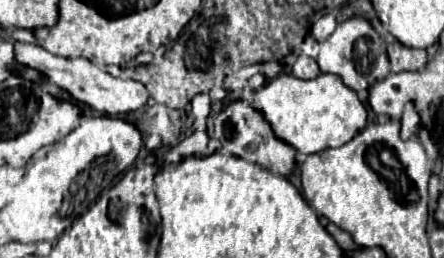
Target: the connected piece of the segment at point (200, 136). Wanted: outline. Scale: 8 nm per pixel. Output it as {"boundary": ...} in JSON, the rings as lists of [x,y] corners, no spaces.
{"boundary":[[[197,126],[193,128],[193,132],[189,136],[185,136],[179,144],[175,144],[171,150],[167,150],[163,156],[161,156],[161,162],[163,164],[175,164],[179,162],[181,158],[185,156],[203,156],[207,152],[207,144],[209,144],[209,134],[207,134],[207,128],[205,126]]]}

